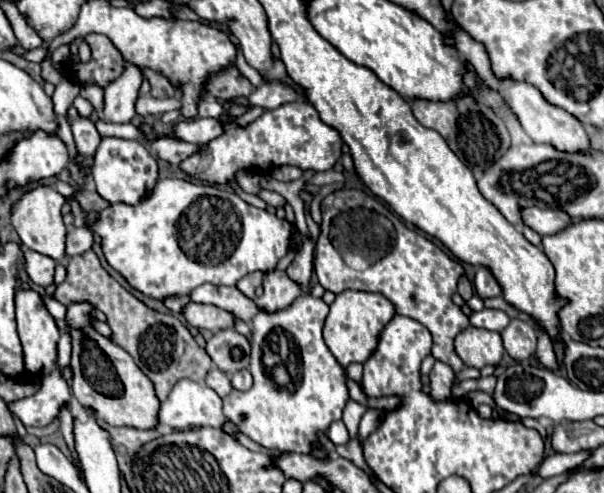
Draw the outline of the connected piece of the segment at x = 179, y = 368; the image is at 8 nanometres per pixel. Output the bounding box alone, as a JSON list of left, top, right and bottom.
[55,250,213,402]

